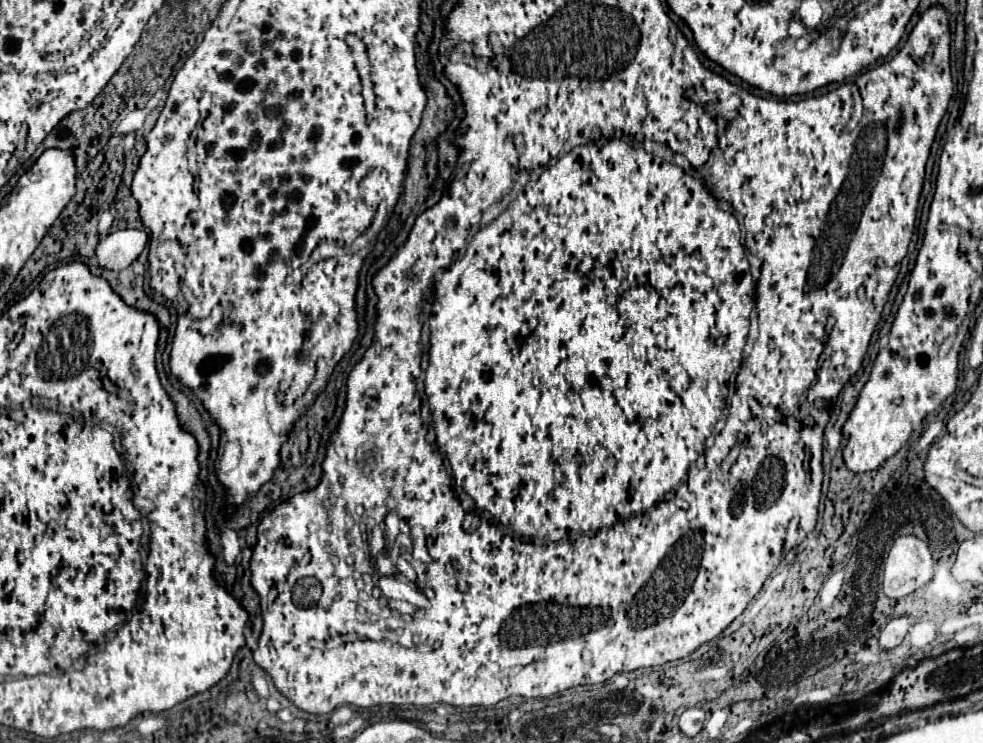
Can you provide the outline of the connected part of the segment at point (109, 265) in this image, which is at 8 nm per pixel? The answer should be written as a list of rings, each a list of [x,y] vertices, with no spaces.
[[[143,229],[113,231],[99,241],[97,259],[103,269],[121,271],[129,267],[147,247],[147,233]]]

